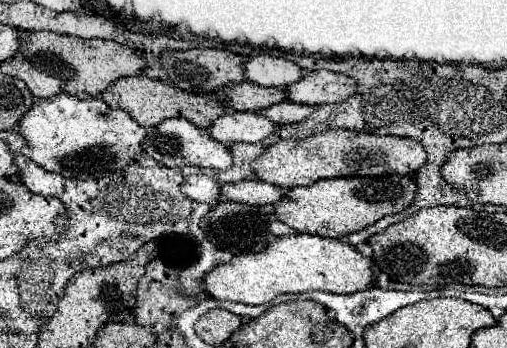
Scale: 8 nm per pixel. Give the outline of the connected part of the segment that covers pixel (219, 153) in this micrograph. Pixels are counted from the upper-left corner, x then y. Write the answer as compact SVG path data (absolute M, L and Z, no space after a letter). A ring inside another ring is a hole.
M184 117L166 119L158 123L156 127L148 129L142 141L142 151L166 167L194 165L194 167L210 167L210 169L228 169L232 165L232 155L230 155L228 145L212 139L206 129L192 125Z

